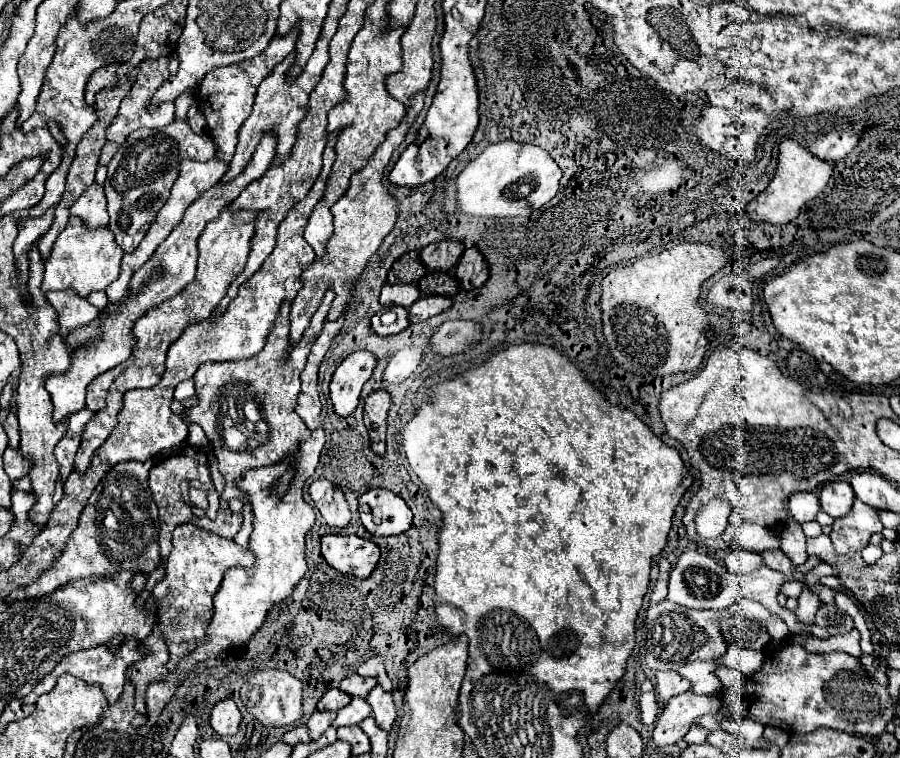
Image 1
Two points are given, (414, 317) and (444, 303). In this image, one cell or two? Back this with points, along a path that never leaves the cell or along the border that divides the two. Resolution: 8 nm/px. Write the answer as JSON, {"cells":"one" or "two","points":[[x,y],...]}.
{"cells":"one","points":[[421,317],[429,309]]}

